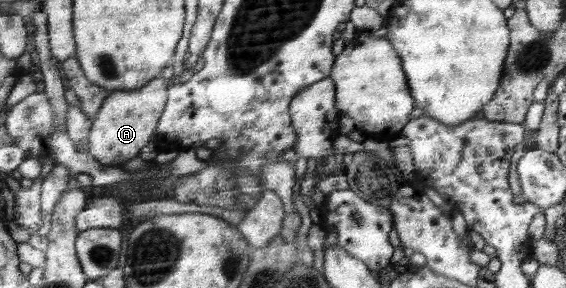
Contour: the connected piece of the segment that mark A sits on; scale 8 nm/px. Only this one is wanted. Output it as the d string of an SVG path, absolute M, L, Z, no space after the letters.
M161 75L140 90L116 91L105 100L90 132L90 151L101 163L122 167L137 156L152 152L154 138L169 103L170 80Z

